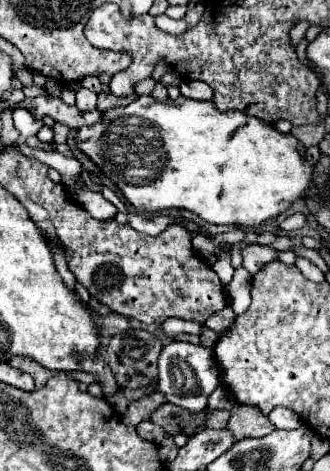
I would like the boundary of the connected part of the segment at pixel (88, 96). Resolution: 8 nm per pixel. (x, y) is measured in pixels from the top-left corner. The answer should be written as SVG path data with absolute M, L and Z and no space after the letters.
M79 89L77 91L77 107L81 111L93 111L97 107L97 93L89 89Z

